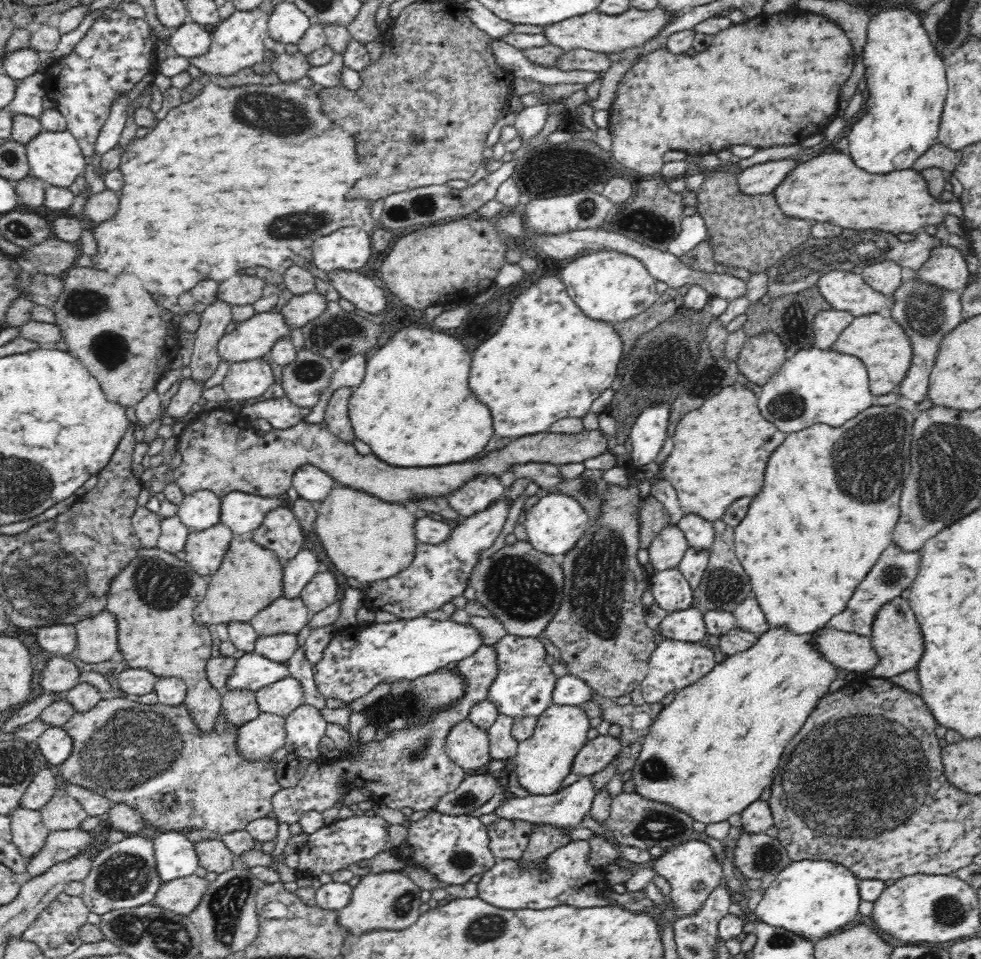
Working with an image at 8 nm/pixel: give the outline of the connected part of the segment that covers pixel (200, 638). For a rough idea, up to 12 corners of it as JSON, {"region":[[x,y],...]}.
{"region":[[140,548],[106,610],[132,668],[185,682],[204,736],[222,715],[207,679],[208,628],[208,578]]}

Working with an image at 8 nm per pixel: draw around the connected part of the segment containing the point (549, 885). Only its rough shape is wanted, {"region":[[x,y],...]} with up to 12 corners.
{"region":[[570,841],[526,871],[497,860],[477,894],[506,910],[606,906],[588,841]]}

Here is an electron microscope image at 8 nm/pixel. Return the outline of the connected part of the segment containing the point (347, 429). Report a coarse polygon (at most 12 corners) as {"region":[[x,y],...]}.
{"region":[[353,389],[334,391],[324,412],[330,432],[350,444],[355,439],[348,416]]}

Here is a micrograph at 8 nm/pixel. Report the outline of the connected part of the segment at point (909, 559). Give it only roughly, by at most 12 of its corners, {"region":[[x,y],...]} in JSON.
{"region":[[892,542],[828,626],[870,639],[876,612],[912,584],[920,552]]}

